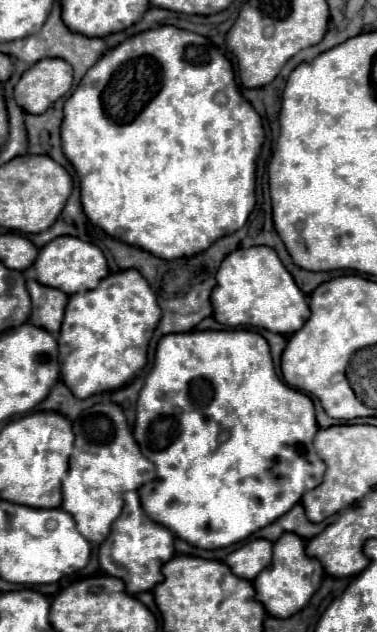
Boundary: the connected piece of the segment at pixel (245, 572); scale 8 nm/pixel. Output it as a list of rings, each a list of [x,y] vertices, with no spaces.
[[[263,538],[251,540],[251,542],[243,544],[241,548],[237,548],[235,552],[231,552],[227,556],[225,564],[231,568],[231,572],[235,576],[241,576],[251,582],[263,568],[269,566],[271,548],[273,548],[273,544],[269,540],[263,540]]]

